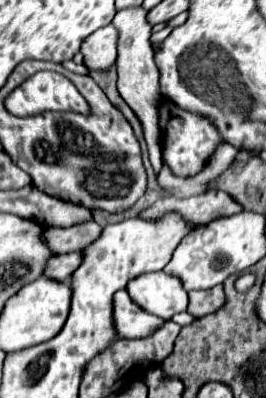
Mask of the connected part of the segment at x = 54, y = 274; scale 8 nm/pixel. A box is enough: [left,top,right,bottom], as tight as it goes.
[44,252,80,282]

